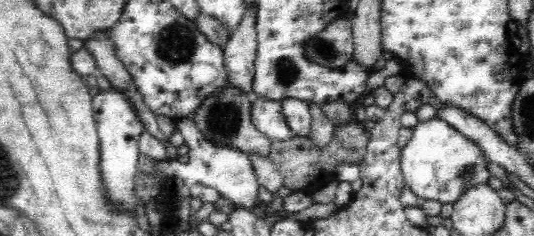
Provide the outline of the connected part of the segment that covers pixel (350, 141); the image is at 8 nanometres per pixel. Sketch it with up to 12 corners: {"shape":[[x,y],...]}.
{"shape":[[363,125],[336,127],[318,150],[295,136],[272,142],[269,158],[284,187],[314,194],[335,181],[334,166],[361,164]]}

